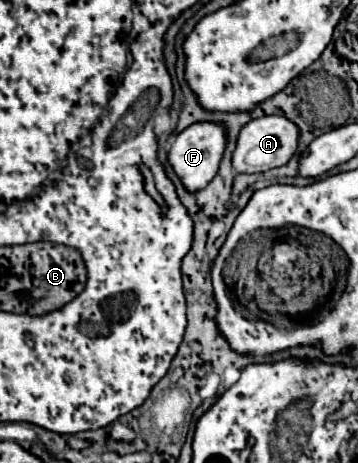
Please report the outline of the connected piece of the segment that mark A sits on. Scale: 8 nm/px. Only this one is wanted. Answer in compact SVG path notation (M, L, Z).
M259 117L249 121L237 139L233 153L233 167L237 173L261 173L275 167L283 167L297 151L299 127L287 117Z

